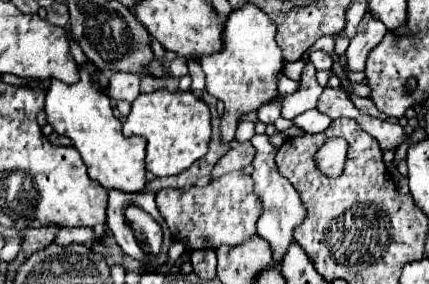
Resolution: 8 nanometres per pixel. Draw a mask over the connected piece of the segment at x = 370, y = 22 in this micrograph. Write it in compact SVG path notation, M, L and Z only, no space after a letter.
M367 12L359 22L357 34L351 38L351 44L347 48L347 68L353 72L365 70L369 52L385 38L385 34L387 28L381 26L381 20L377 20L371 12Z

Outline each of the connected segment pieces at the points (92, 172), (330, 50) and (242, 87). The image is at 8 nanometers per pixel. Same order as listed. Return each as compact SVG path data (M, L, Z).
M93 62L79 66L81 80L65 86L59 80L49 80L45 114L47 122L55 128L57 134L63 134L73 140L73 146L79 150L87 172L103 188L123 190L123 192L141 192L147 184L145 162L147 142L142 136L127 137L121 134L121 120L113 116L111 98L107 88L93 80L93 74L99 70Z
M323 36L323 37L319 38L315 42L315 44L309 50L306 51L306 53L311 52L311 49L312 49L312 51L313 50L323 50L332 57L333 53L334 53L334 48L335 48L335 41L333 39L333 37Z
M245 2L241 8L233 10L221 34L223 50L217 54L209 54L201 58L201 68L207 78L207 92L225 104L225 112L221 116L221 140L229 146L235 138L237 122L243 114L257 110L261 104L271 102L275 90L277 74L283 68L281 50L275 44L275 26L269 22L263 10L255 4Z

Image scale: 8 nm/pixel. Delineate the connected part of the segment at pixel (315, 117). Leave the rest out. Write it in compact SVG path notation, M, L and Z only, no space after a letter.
M309 110L307 114L299 114L295 120L293 120L299 128L303 128L307 134L311 132L321 132L325 130L329 124L331 124L331 118L321 114L319 110Z

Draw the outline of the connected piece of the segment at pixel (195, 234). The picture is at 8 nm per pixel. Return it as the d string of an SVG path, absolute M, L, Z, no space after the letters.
M243 172L225 174L221 180L207 186L191 186L189 190L159 190L155 194L155 202L175 240L185 242L191 250L217 248L221 244L235 246L257 234L255 222L261 214L261 204L253 192L251 176Z

